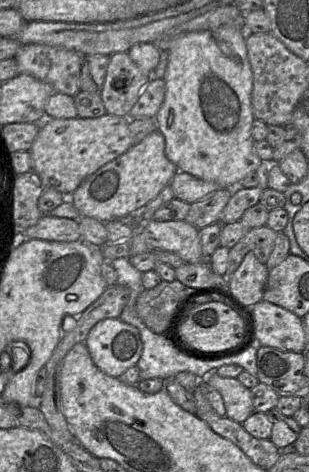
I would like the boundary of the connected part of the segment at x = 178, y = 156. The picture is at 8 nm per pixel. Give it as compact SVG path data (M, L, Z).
M221 26L213 30L189 32L174 40L168 50L168 63L163 77L165 82L165 98L155 116L156 129L165 138L165 156L180 172L188 173L204 181L212 182L218 188L233 189L240 186L240 181L250 172L254 172L263 162L254 150L252 124L255 120L251 105L253 74L247 57L246 43L243 34L232 26Z

